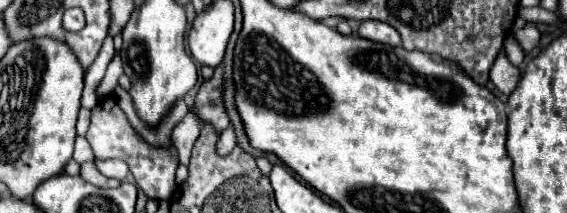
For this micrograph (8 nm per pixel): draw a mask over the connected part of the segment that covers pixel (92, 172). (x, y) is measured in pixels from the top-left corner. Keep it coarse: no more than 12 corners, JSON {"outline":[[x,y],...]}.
{"outline":[[94,161],[82,163],[80,177],[108,189],[120,185],[96,169]]}

